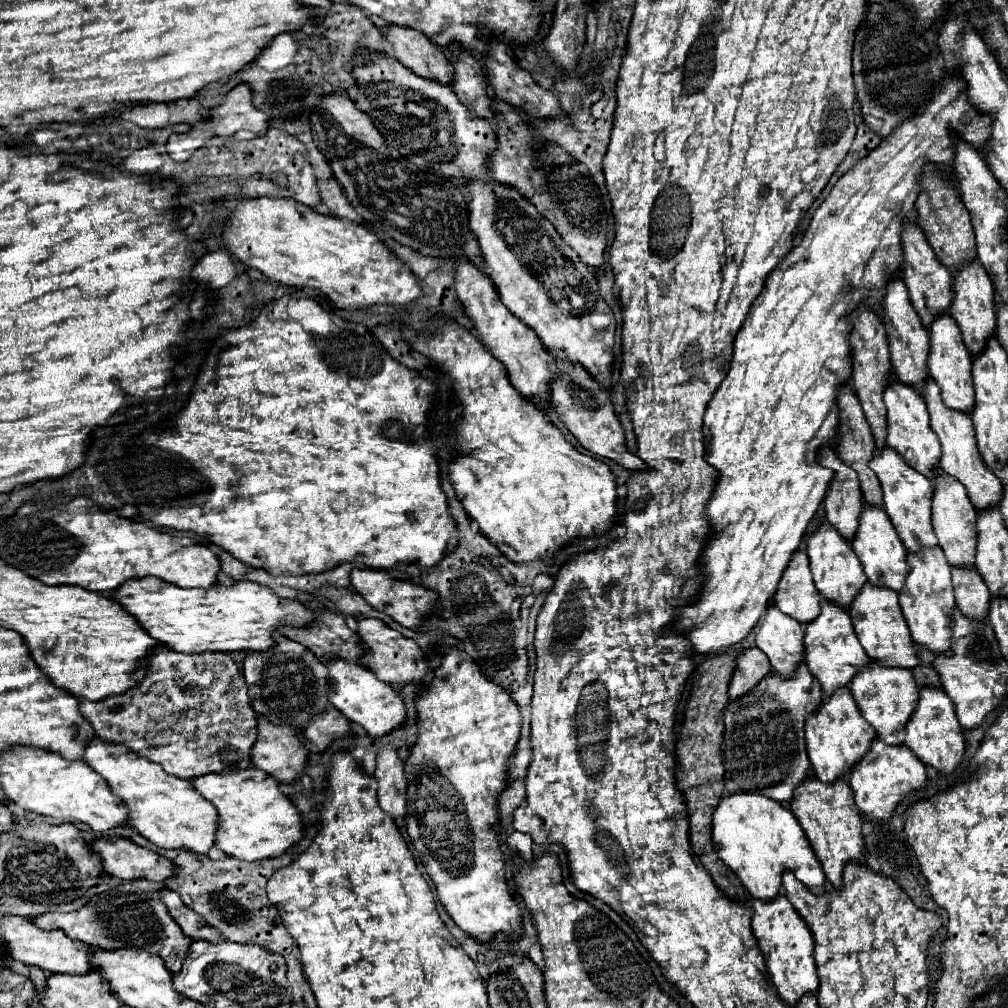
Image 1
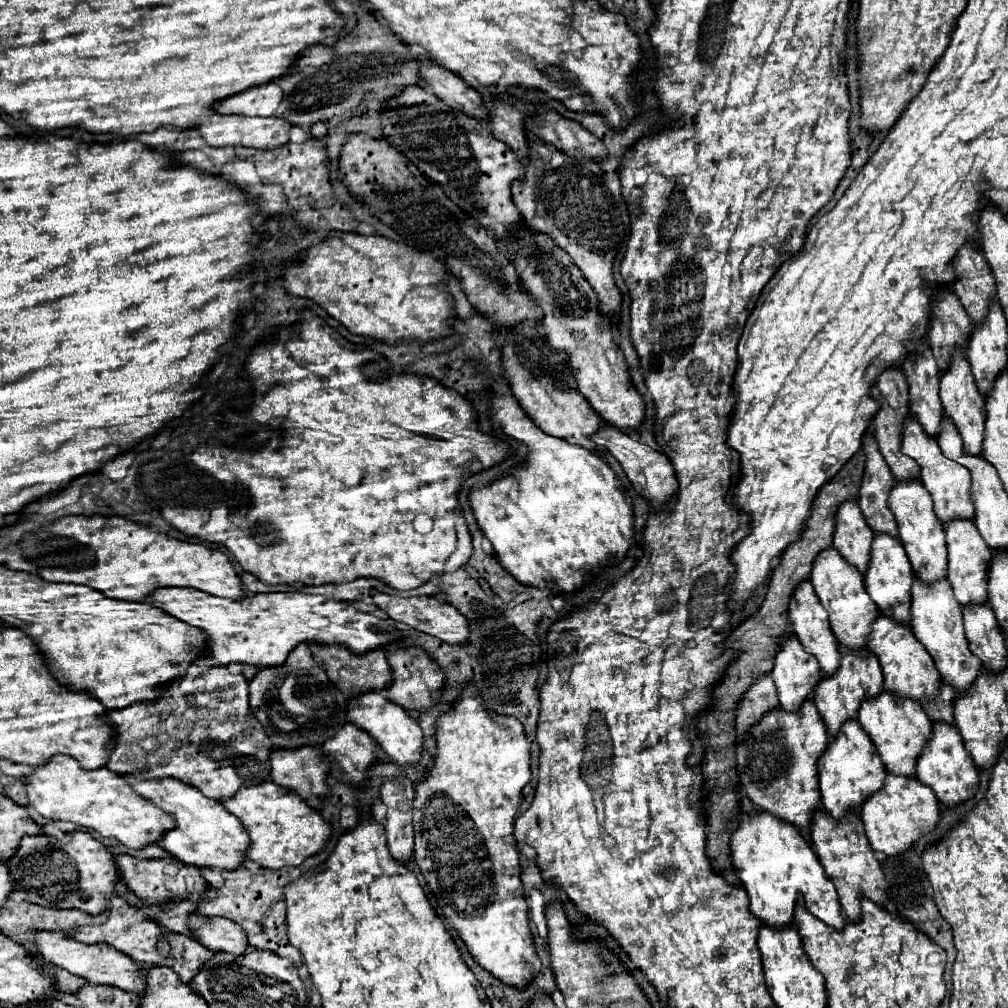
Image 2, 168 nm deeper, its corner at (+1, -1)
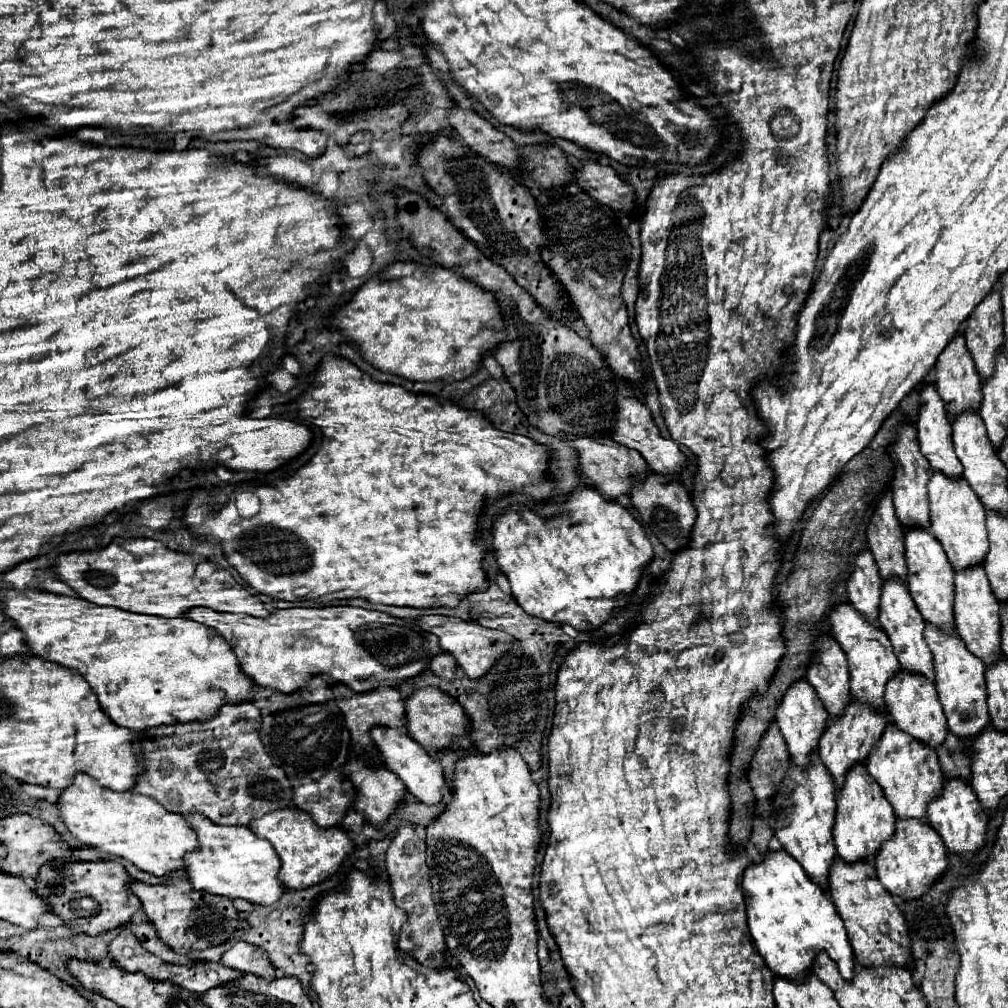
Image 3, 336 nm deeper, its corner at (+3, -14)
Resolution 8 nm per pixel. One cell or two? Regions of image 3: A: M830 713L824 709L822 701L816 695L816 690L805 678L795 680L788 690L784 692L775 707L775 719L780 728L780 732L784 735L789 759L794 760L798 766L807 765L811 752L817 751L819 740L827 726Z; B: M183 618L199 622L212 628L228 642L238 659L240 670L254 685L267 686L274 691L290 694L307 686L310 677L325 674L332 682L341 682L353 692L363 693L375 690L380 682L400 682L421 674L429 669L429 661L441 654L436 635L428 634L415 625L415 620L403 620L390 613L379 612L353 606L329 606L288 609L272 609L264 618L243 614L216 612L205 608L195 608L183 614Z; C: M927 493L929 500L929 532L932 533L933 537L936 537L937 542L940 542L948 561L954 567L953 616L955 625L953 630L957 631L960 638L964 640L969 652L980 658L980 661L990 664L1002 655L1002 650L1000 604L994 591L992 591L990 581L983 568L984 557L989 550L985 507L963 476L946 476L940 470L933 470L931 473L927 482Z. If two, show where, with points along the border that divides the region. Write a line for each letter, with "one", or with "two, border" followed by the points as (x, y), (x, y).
A: one
B: one
C: two, border (982, 564), (975, 563), (954, 571)

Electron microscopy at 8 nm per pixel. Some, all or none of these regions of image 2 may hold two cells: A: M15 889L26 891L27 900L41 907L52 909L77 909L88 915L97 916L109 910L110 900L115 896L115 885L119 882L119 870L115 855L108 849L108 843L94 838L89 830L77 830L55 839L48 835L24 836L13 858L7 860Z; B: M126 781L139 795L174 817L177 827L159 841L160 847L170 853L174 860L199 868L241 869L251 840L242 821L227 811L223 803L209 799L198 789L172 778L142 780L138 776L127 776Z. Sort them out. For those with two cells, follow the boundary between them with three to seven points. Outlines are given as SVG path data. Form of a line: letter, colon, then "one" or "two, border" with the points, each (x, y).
A: one
B: one

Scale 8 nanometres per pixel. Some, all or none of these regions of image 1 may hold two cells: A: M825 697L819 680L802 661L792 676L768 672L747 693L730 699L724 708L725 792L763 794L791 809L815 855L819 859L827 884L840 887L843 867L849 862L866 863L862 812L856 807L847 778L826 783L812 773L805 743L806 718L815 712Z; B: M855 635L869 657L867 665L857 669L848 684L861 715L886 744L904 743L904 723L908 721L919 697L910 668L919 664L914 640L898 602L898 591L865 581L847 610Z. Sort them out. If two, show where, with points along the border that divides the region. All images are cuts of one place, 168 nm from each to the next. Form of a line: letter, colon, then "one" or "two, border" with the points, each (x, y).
A: two, border (812, 774), (808, 774), (793, 789), (791, 799), (787, 804)
B: two, border (870, 661), (877, 660), (882, 663), (909, 669)

